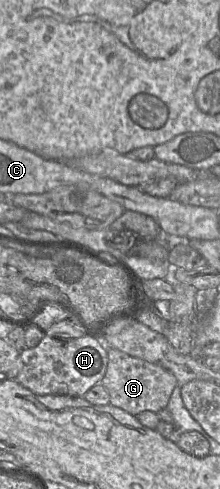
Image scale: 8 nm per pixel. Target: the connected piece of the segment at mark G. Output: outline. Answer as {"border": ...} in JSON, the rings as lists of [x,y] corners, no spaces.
{"border":[[[109,348],[107,369],[100,384],[109,393],[109,404],[137,416],[143,411],[159,412],[164,409],[177,385],[177,379],[160,365],[132,357],[118,349]]]}

